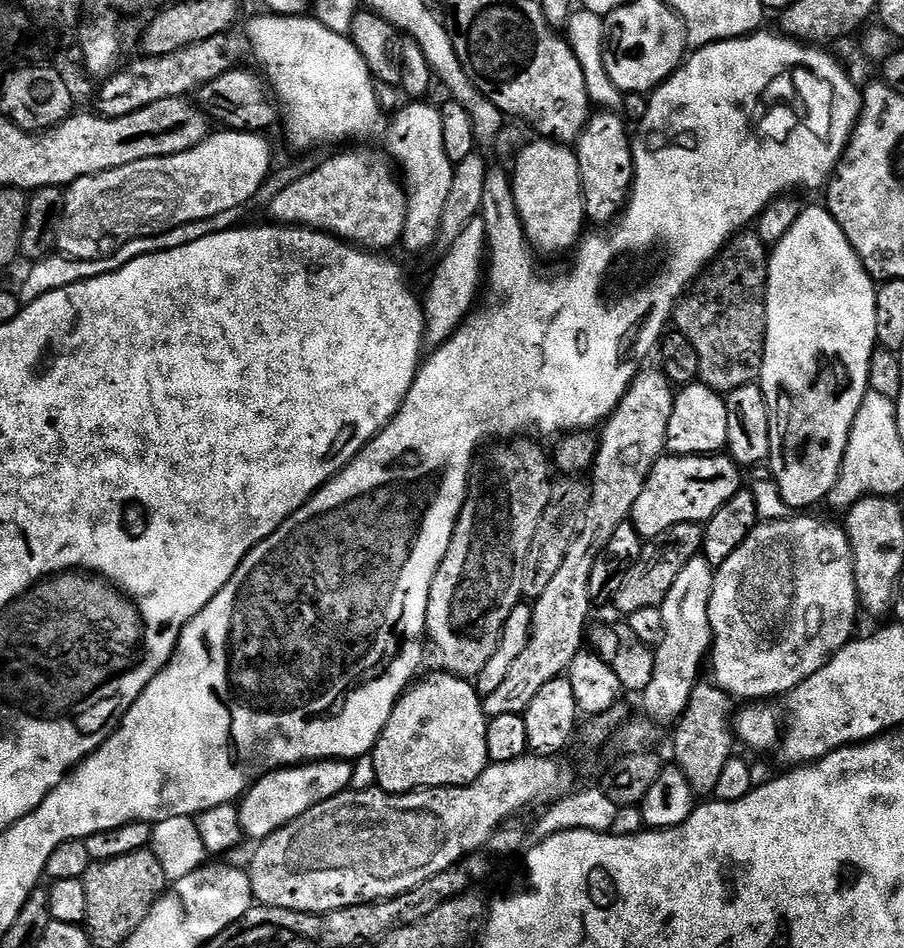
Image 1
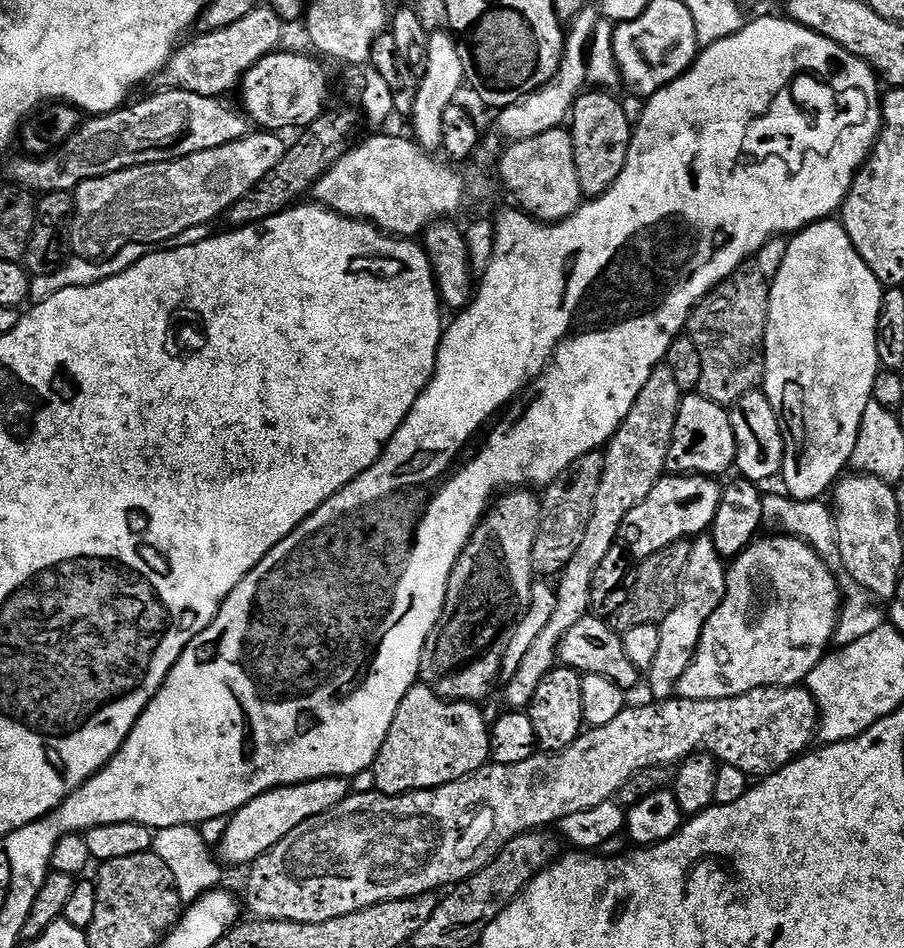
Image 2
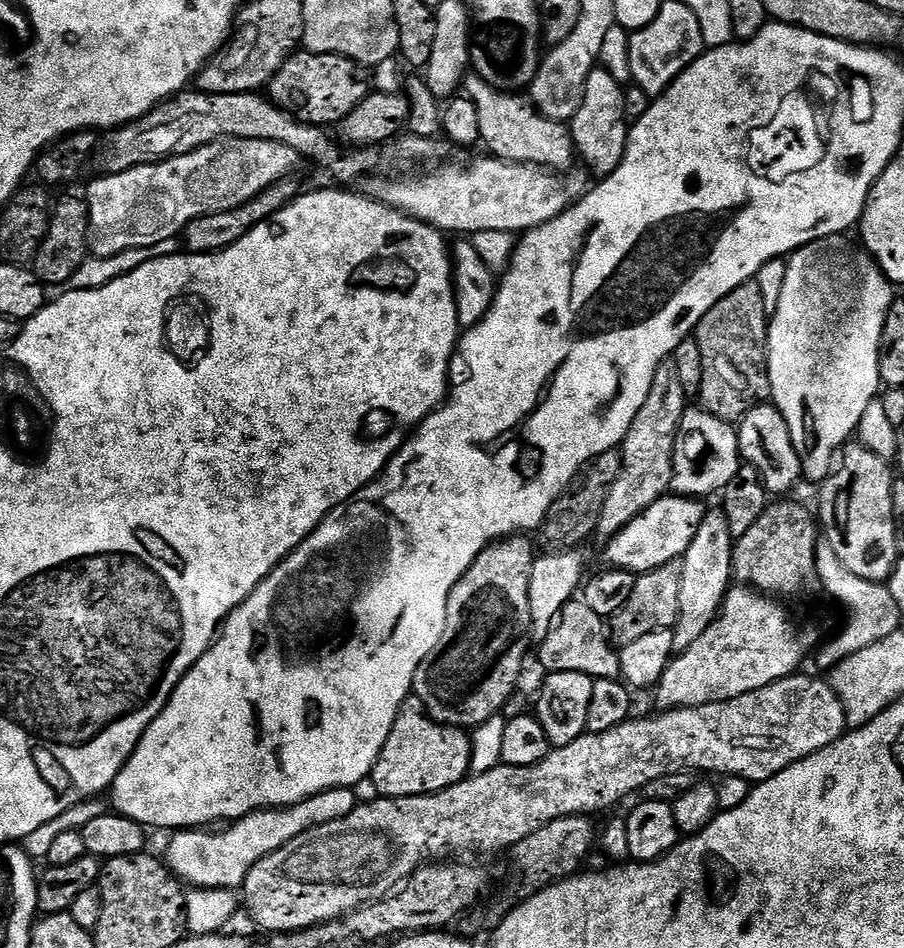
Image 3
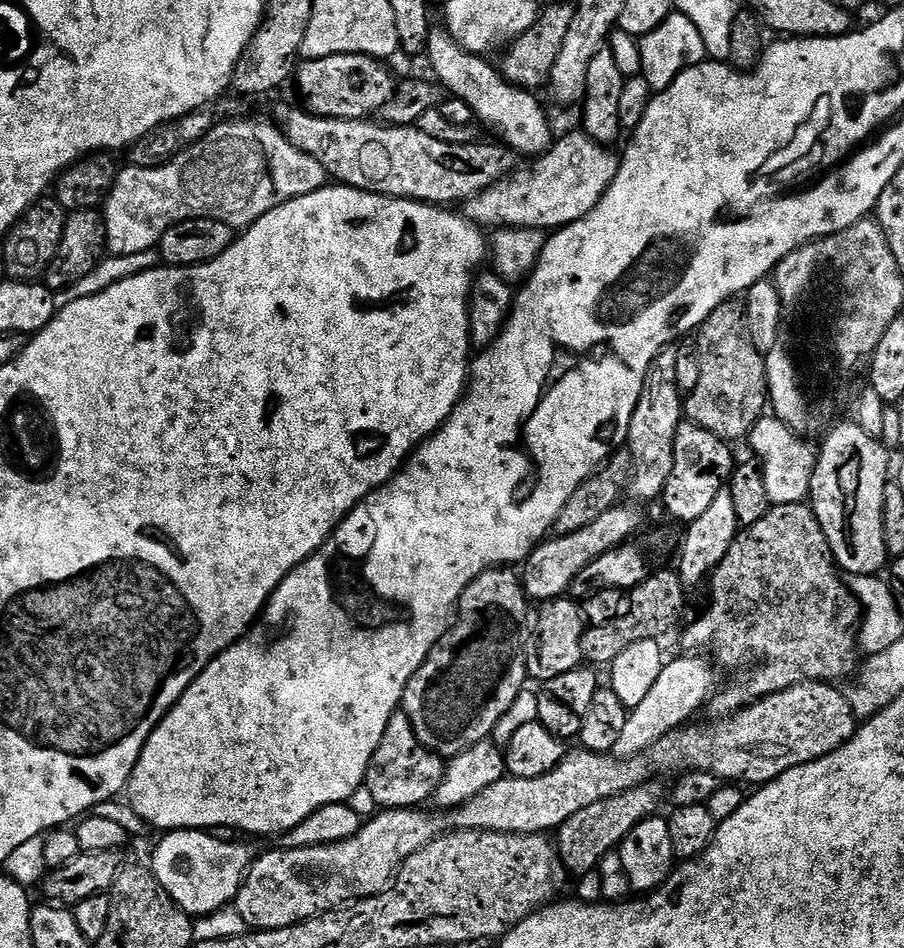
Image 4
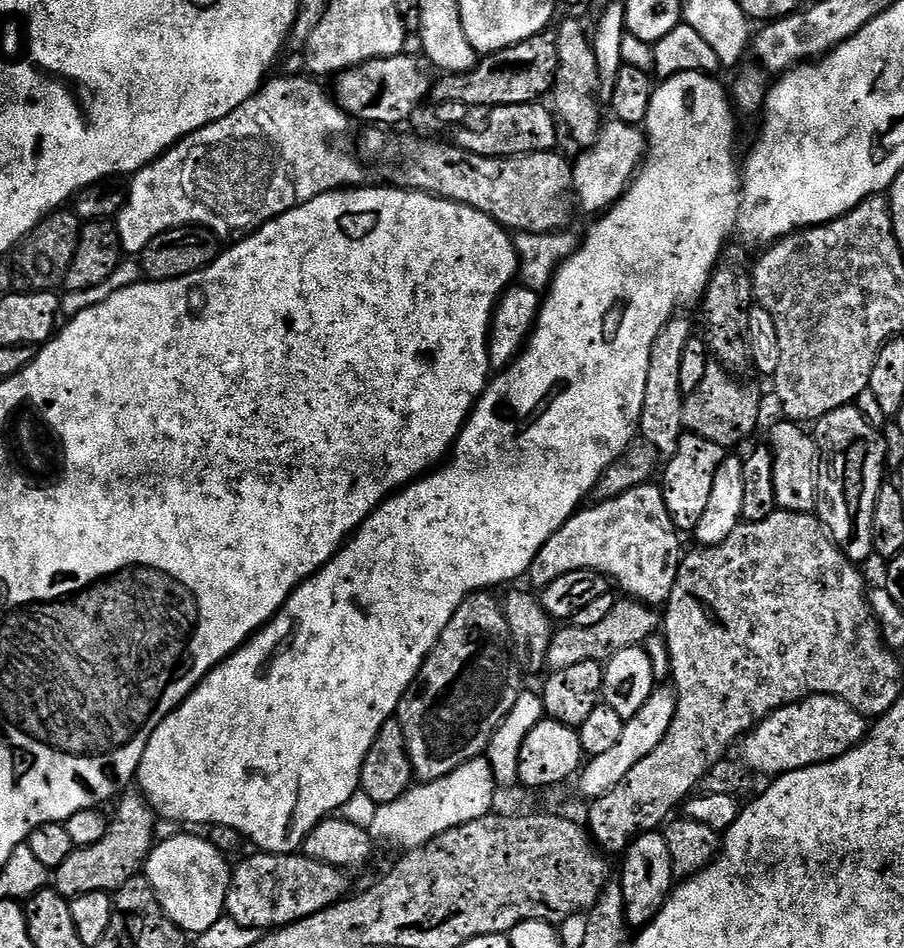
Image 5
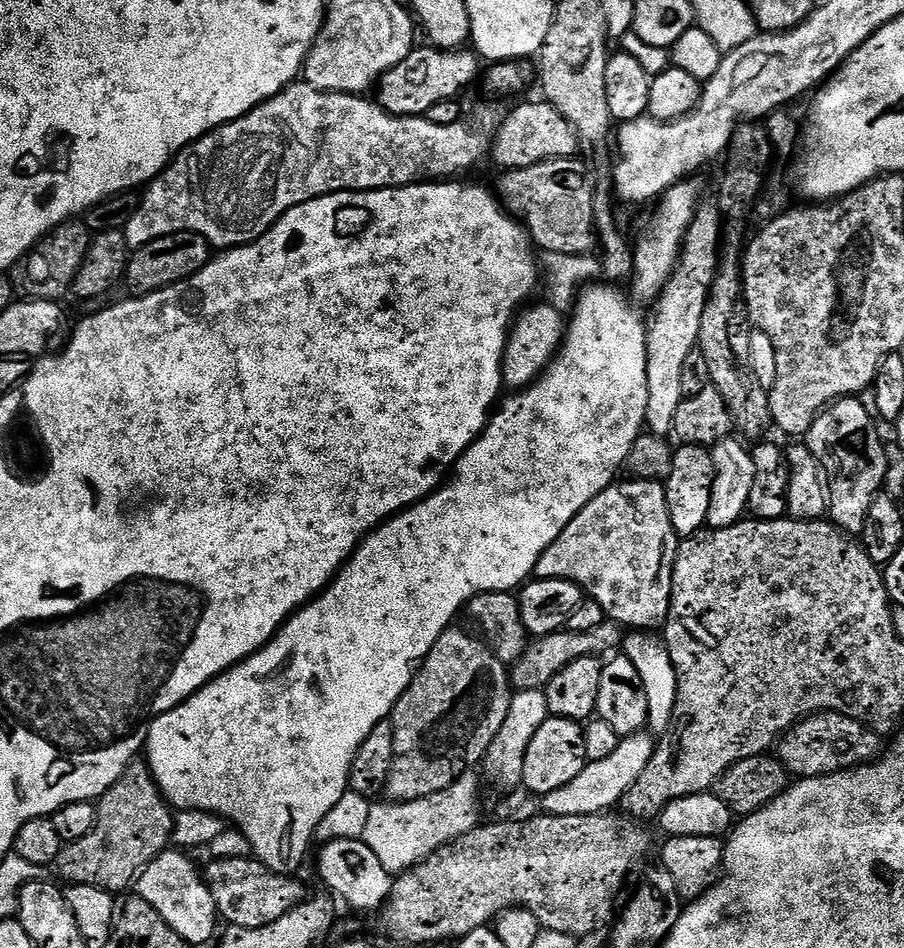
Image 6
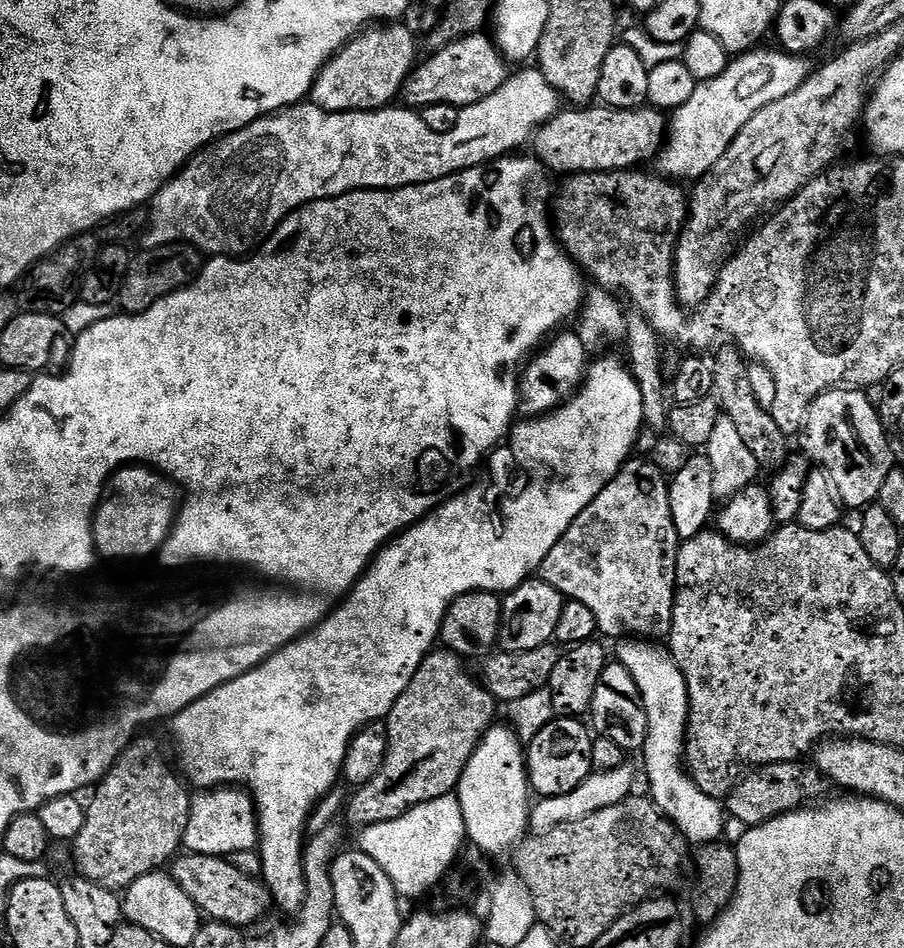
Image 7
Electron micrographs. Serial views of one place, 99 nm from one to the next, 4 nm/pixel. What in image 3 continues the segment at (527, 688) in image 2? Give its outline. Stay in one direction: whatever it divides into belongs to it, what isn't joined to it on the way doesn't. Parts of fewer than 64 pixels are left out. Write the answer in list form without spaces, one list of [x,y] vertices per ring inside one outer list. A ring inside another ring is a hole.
[[[671,359],[664,360],[654,374],[654,382],[650,386],[650,394],[646,394],[642,410],[638,410],[624,439],[620,452],[622,468],[602,506],[602,514],[596,527],[599,535],[604,535],[604,538],[616,536],[618,530],[622,530],[650,506],[654,506],[654,502],[669,495],[672,487],[672,455],[676,449],[676,432],[680,428],[680,419],[684,417],[685,411],[686,397],[682,385],[678,383],[678,370]]]

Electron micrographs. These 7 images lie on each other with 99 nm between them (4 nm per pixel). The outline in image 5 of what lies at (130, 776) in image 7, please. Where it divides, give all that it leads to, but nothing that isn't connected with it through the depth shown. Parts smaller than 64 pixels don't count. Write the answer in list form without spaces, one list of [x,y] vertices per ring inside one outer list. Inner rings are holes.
[[[125,795],[115,805],[116,813],[111,813],[108,833],[106,838],[102,838],[102,842],[94,842],[94,846],[76,848],[70,854],[70,858],[66,858],[66,862],[62,862],[62,866],[58,866],[51,873],[51,887],[59,896],[71,898],[91,892],[115,893],[125,881],[145,867],[148,853],[154,847],[155,824],[158,817],[148,807],[143,795],[135,795]]]

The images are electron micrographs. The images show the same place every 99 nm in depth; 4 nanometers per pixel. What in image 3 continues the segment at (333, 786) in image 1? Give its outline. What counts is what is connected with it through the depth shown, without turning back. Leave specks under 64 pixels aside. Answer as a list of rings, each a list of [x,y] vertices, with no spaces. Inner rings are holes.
[[[350,788],[326,790],[306,798],[302,802],[292,804],[288,808],[269,808],[251,812],[238,821],[229,823],[221,836],[211,836],[208,830],[180,830],[168,844],[166,863],[172,869],[177,880],[196,890],[205,888],[239,889],[250,870],[262,858],[274,854],[286,842],[298,838],[298,834],[306,834],[316,826],[334,822],[338,818],[346,818],[355,810],[358,801],[356,793]]]

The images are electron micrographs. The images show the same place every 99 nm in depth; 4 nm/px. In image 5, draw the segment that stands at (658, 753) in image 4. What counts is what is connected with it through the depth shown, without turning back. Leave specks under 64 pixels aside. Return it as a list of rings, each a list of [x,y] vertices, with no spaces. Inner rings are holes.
[[[807,696],[798,704],[788,704],[771,712],[739,741],[739,759],[753,773],[765,772],[775,778],[827,760],[836,760],[856,747],[866,735],[866,720],[846,702],[833,696]],[[255,854],[249,860],[244,860],[240,865],[235,865],[232,879],[228,885],[228,903],[226,905],[227,915],[234,922],[238,922],[241,928],[253,930],[279,930],[287,928],[288,925],[304,920],[307,916],[318,914],[326,910],[331,904],[345,899],[349,891],[348,880],[343,871],[327,864],[321,860],[311,860],[303,854],[290,856],[274,856],[271,854]]]

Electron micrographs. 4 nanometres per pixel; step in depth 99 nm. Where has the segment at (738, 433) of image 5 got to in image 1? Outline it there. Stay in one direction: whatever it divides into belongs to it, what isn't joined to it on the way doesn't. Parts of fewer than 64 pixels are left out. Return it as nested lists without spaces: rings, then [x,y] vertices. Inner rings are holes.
[[[759,231],[737,232],[729,240],[720,255],[700,274],[699,280],[680,297],[674,313],[675,331],[690,338],[694,350],[698,350],[699,383],[727,394],[742,386],[759,381],[764,361],[764,339],[768,329],[768,258],[769,245]]]

